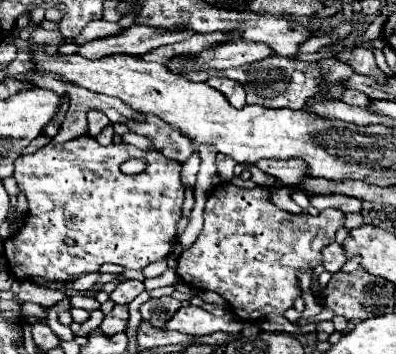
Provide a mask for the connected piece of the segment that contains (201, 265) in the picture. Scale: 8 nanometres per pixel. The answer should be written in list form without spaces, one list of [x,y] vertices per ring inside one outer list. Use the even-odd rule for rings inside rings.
[[[220,184],[212,190],[204,208],[204,230],[178,258],[178,276],[196,290],[218,292],[240,320],[258,320],[268,314],[284,314],[300,296],[296,278],[298,268],[316,268],[322,264],[322,248],[334,242],[334,234],[344,224],[340,210],[324,210],[320,216],[290,214],[276,208],[264,188],[240,188],[234,184]]]

